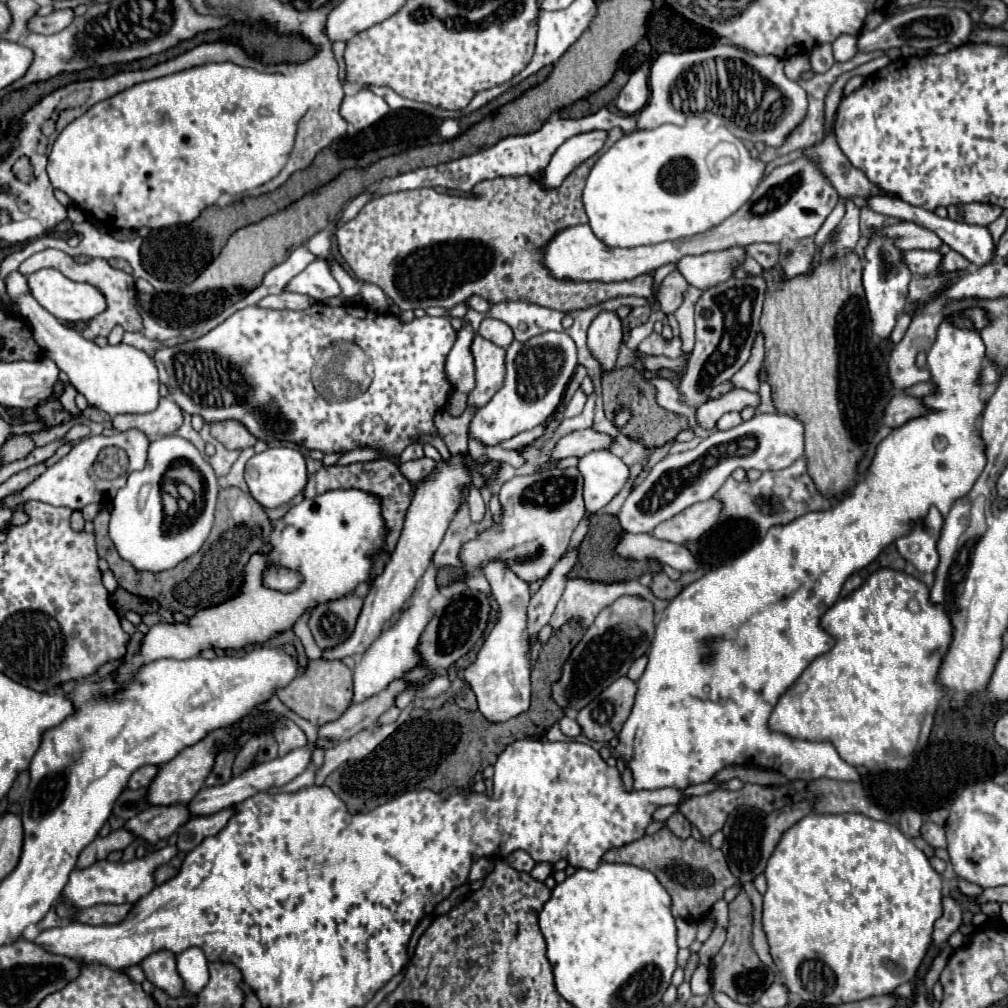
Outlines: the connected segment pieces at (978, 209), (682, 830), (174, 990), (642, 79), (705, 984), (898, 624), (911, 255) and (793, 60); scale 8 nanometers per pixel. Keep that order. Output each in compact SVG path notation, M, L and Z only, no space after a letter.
M968 203L968 205L950 205L948 207L948 217L952 221L964 221L970 225L990 225L1000 217L1002 209L996 205L986 205L986 203Z
M674 813L666 823L664 823L664 827L668 827L676 837L680 837L680 839L688 839L690 837L690 823L686 821L686 817L684 815L680 815L680 813Z
M158 951L156 955L150 955L142 963L144 975L160 989L164 989L168 995L178 997L184 995L182 979L176 971L176 957L170 951Z
M642 63L638 71L634 71L628 79L628 83L622 87L618 99L616 99L616 107L622 111L622 113L628 113L628 115L634 115L638 113L646 101L648 101L648 73L650 73L650 65L648 63Z
M698 965L690 979L690 989L694 995L708 995L710 993L710 969L706 965Z
M880 569L852 595L838 599L822 615L820 625L836 639L836 645L816 657L780 697L770 715L770 729L794 739L828 739L834 743L838 755L856 767L874 771L906 769L914 759L914 751L928 745L934 715L944 697L944 685L938 681L938 673L952 645L952 623L944 607L930 601L930 589L918 577L894 569Z
M904 251L902 261L914 275L934 275L942 255L938 251Z
M802 53L788 57L784 63L786 63L784 65L786 77L792 79L792 81L798 81L802 77L802 73L810 71L810 59L808 59L808 55L802 55Z

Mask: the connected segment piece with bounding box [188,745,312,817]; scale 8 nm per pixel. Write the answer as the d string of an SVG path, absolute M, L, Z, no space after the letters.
M308 745L308 747L302 747L302 749L296 749L296 751L288 753L284 757L278 757L274 761L250 767L242 775L232 777L228 783L224 783L220 787L202 787L200 793L188 803L190 817L204 817L204 815L208 817L208 815L214 815L214 813L218 813L218 811L222 811L226 807L234 807L234 805L242 803L244 799L248 799L248 797L252 797L252 795L256 795L260 791L268 791L270 787L280 787L280 785L292 781L296 775L300 775L308 767L310 759L312 759L312 749Z

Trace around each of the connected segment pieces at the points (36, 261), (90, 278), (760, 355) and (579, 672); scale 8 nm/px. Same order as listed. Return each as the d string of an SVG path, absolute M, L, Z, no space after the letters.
M38 253L38 255L32 255L30 259L26 259L26 261L20 265L18 271L20 271L22 275L30 275L30 273L38 271L42 265L44 265L44 257Z
M46 249L46 267L52 267L52 269L58 269L60 273L64 273L68 279L72 281L82 281L82 283L92 283L104 297L106 297L106 309L92 317L86 325L82 333L82 337L86 339L96 339L96 337L106 337L114 325L122 325L124 331L140 331L142 329L142 319L136 311L136 305L134 303L134 279L124 273L124 271L118 271L118 269L112 269L104 259L92 259L90 263L76 263L74 257L70 257L68 253L60 251L60 249Z
M758 333L756 339L754 339L754 345L752 345L750 359L748 359L748 361L742 365L742 369L732 377L734 387L748 389L748 391L758 391L758 387L760 387L758 373L760 373L760 369L762 369L762 363L764 363L764 335Z
M620 597L598 613L594 623L586 629L580 643L572 649L562 665L562 675L552 683L552 701L566 717L576 717L580 709L590 703L590 689L604 689L614 679L628 673L634 659L646 655L654 639L654 611L652 603L640 597Z

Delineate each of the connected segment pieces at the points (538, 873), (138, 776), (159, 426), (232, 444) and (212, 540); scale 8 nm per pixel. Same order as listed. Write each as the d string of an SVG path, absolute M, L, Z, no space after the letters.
M542 861L542 863L538 863L532 871L530 871L530 875L534 877L534 879L540 879L540 881L544 881L550 873L552 873L552 869L554 869L554 865L552 863L548 863L548 861Z
M144 765L144 767L140 767L140 769L130 777L128 787L130 787L130 789L148 787L150 781L156 777L156 773L158 773L158 767L156 767L156 765Z
M162 397L156 411L146 415L116 415L112 425L118 431L138 429L154 439L158 435L172 435L182 425L182 411L170 397Z
M220 421L214 423L210 429L212 437L218 439L226 449L246 449L256 445L256 437L236 421Z
M236 487L220 489L216 505L216 521L202 549L192 557L188 557L186 561L178 563L174 569L162 573L148 573L138 571L128 561L120 559L114 543L108 537L108 521L110 513L100 511L92 523L98 543L98 555L108 561L108 567L114 573L118 585L134 595L158 599L162 605L182 611L186 617L194 615L200 607L212 607L216 603L222 603L224 599L232 597L238 591L242 583L242 569L244 563L248 561L248 555L252 555L252 551L268 551L266 535L272 529L270 519L266 517L262 505L256 503L250 493L244 493Z

